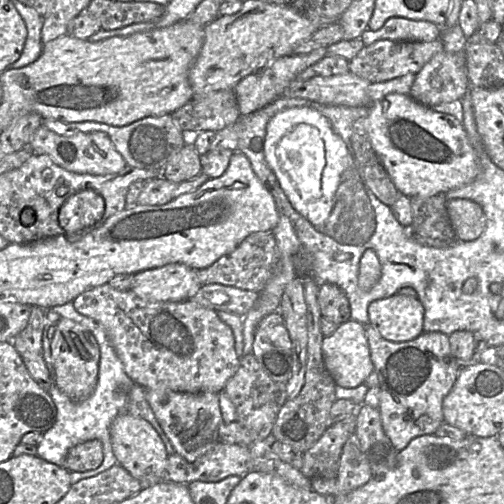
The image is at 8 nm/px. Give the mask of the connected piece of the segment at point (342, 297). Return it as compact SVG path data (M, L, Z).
M330 283L319 285L317 299L322 317L338 326L350 320L351 310L348 298L338 286Z

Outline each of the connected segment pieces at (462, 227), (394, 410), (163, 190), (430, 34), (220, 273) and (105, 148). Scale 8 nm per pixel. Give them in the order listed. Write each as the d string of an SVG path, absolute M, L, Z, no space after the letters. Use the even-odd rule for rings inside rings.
M465 198L450 199L446 210L457 240L473 241L484 232L486 218L478 203Z
M367 324L365 329L374 371L376 371L380 380L378 410L381 416L382 427L394 448L399 452L412 439L421 435L434 434L444 422L442 412L443 399L452 389L462 368L462 363L453 356L449 336L442 332L424 331L412 340L393 342L383 338L371 324Z
M201 173L197 177L179 183L170 182L161 176L146 180L137 199L137 205L164 205L179 197L192 192L209 180Z
M402 17L389 18L377 31L366 29L360 39L364 45L378 40L428 42L440 39L442 27L425 20L411 20Z
M257 232L245 238L231 253L222 256L206 269L197 271L200 284L221 284L240 290L261 292L276 271L279 260L272 232Z
M42 124L34 133L28 147L34 155L48 155L58 166L78 174L115 174L127 165L110 137L104 132L79 132L73 136L62 136Z

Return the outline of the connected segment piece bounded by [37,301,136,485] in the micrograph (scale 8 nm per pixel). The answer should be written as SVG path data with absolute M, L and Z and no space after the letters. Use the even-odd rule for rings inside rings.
M72 301L46 310L45 327L42 334L42 356L51 377L49 394L57 408L57 415L54 425L43 434L43 438L37 446L37 456L65 468L66 457L72 447L94 439L101 441L103 446L104 458L102 464L98 468L86 472L70 472L70 481L73 485L81 479L96 476L118 464L112 449L110 428L112 422L118 415L129 413L129 393L136 383L126 374L123 363L109 343L104 328L91 318L78 313ZM60 318L66 318L84 326L94 335L99 344L100 362L96 388L92 395L82 402L73 402L59 390L55 383L51 339L56 329L54 325L58 323Z

